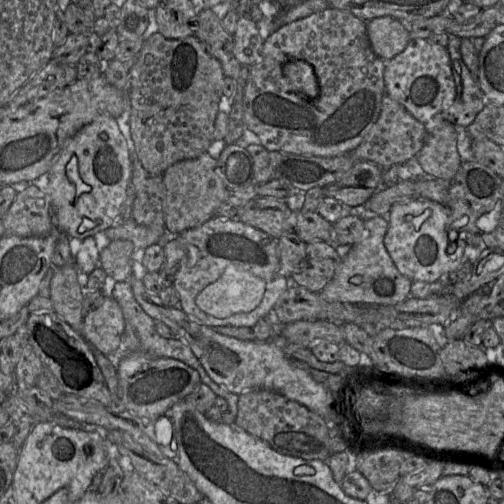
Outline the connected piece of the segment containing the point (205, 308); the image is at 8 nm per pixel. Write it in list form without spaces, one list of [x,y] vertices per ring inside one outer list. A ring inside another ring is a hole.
[[[212,217],[203,224],[180,233],[177,238],[167,242],[163,246],[163,249],[165,253],[164,271],[167,275],[167,278],[171,280],[172,286],[176,289],[179,295],[180,308],[193,321],[196,321],[197,323],[203,324],[208,327],[216,328],[219,326],[254,326],[261,318],[266,317],[269,314],[277,300],[291,284],[290,279],[282,274],[280,260],[278,257],[278,240],[257,228],[241,222],[239,219]]]

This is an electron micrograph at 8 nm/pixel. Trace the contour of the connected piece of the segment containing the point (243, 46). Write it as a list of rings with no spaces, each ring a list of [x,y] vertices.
[[[248,16],[239,17],[233,39],[234,56],[242,66],[252,66],[260,60],[264,40]]]

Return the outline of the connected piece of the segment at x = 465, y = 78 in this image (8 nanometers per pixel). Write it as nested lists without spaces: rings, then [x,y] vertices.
[[[449,35],[446,49],[451,60],[451,69],[456,88],[453,103],[440,113],[440,117],[457,127],[467,128],[473,123],[479,112],[487,104],[476,77],[473,76],[462,61],[460,46],[462,39]]]

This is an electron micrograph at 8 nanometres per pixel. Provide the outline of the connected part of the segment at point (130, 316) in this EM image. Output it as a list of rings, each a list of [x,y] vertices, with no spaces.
[[[129,281],[116,282],[111,297],[115,299],[121,307],[125,322],[124,333],[122,335],[121,343],[118,349],[119,359],[122,359],[132,352],[142,352],[156,355],[157,357],[173,358],[179,360],[187,364],[191,368],[195,369],[199,374],[201,383],[207,385],[217,396],[224,398],[229,406],[228,411],[233,416],[237,415],[239,395],[232,393],[228,391],[225,387],[215,383],[208,376],[205,369],[186,342],[176,338],[163,338],[157,333],[155,329],[156,321],[151,318],[135,300]]]

